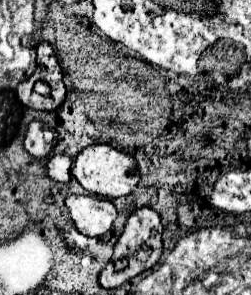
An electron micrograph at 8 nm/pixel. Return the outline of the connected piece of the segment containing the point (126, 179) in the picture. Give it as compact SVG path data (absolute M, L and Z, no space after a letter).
M96 143L82 149L80 155L74 159L72 173L86 191L96 193L100 197L110 197L110 199L130 195L138 187L138 181L140 181L140 171L134 157L104 143Z

